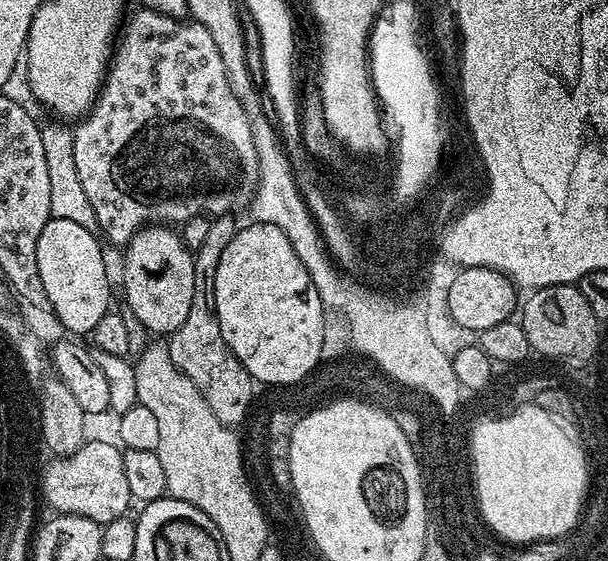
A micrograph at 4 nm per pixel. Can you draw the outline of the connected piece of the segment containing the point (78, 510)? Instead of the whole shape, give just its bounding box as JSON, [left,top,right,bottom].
[41,439,133,526]

